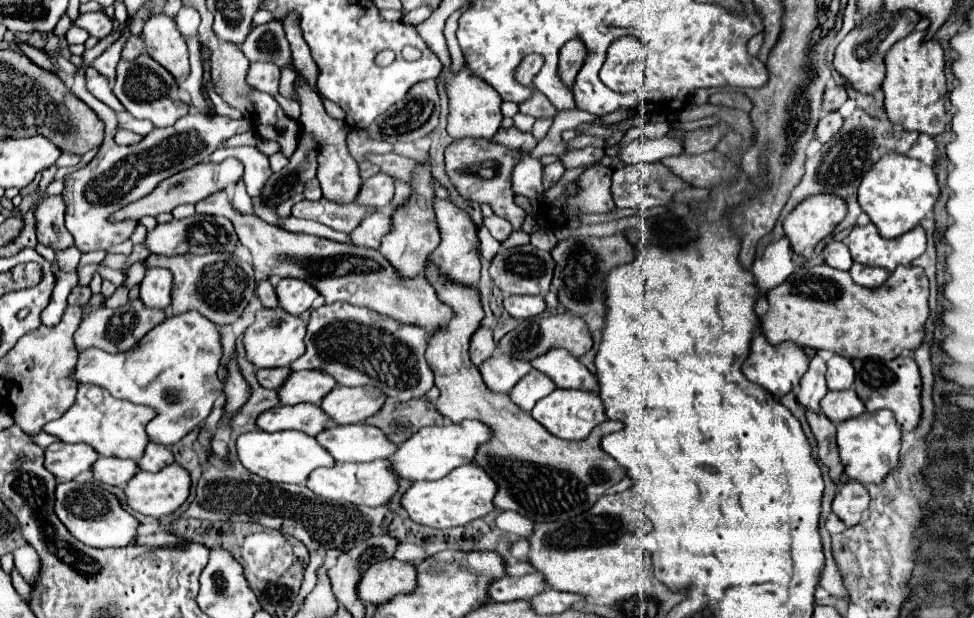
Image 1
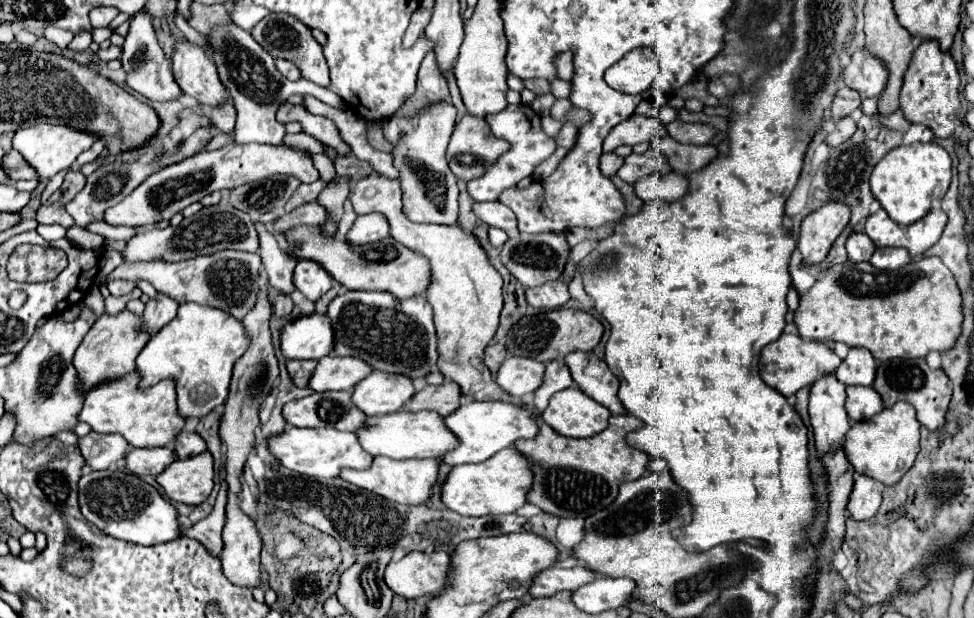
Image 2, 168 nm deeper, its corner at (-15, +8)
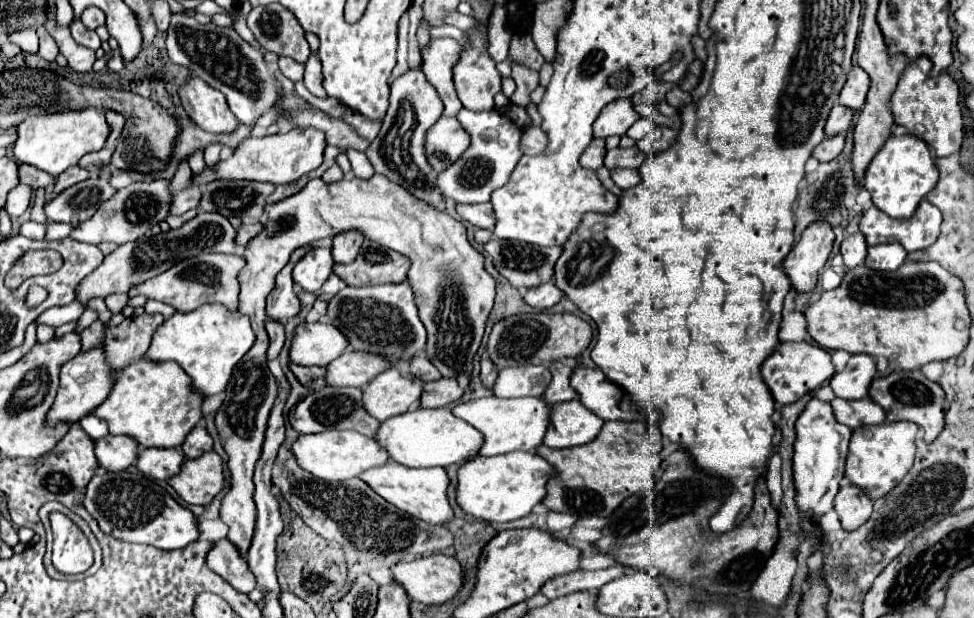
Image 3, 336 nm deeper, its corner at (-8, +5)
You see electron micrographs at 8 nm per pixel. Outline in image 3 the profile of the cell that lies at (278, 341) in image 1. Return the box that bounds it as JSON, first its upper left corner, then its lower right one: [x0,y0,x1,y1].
[289,323,347,367]

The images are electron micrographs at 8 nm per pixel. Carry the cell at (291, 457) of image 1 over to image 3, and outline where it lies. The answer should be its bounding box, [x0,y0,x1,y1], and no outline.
[291,431,389,481]

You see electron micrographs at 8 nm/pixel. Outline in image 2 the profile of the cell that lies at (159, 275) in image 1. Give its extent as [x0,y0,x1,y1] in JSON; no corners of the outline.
[142,294,178,334]

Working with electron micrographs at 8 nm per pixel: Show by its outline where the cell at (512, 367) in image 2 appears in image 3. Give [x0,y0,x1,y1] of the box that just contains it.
[493,365,551,397]

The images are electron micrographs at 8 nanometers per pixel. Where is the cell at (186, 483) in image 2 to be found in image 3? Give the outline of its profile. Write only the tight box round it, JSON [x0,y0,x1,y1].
[167,451,223,505]

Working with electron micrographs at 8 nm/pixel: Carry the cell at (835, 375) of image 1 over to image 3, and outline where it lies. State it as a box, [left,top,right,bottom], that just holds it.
[829,355,877,399]

